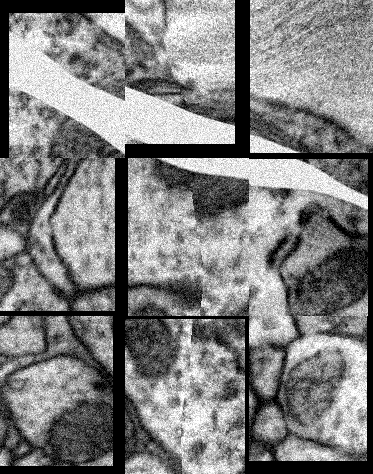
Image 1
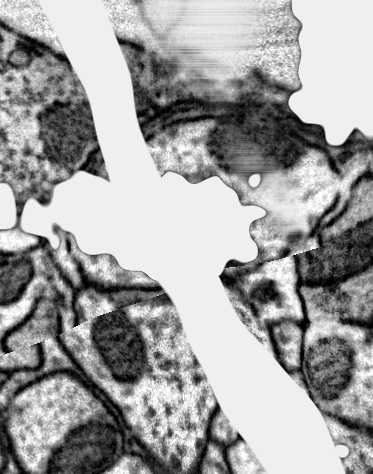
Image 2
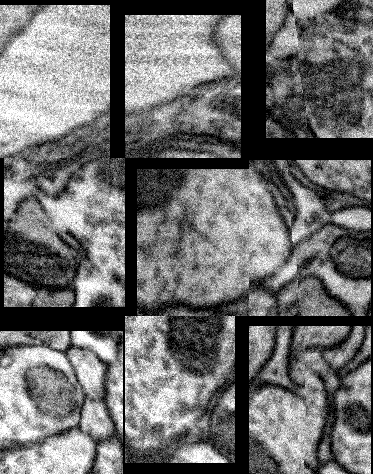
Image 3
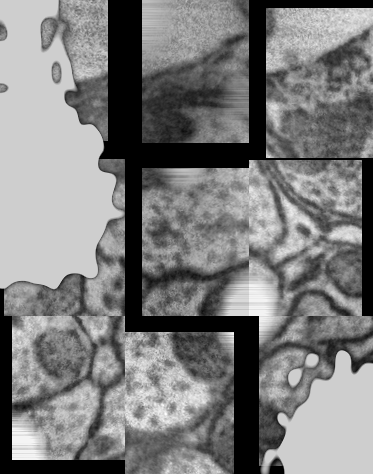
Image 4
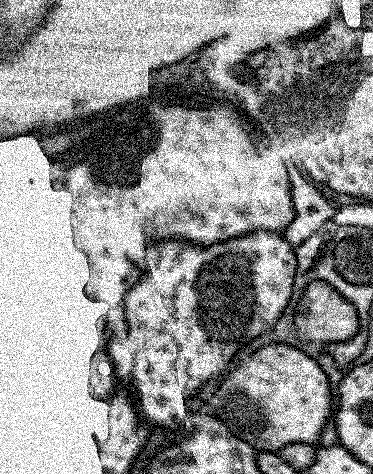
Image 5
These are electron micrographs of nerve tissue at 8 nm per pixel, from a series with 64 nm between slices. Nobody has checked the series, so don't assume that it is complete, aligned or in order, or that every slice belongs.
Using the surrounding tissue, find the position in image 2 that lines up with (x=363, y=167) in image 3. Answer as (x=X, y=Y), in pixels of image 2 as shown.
(x=22, y=179)

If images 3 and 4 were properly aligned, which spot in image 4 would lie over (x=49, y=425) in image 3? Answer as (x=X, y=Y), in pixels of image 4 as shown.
(x=58, y=388)

